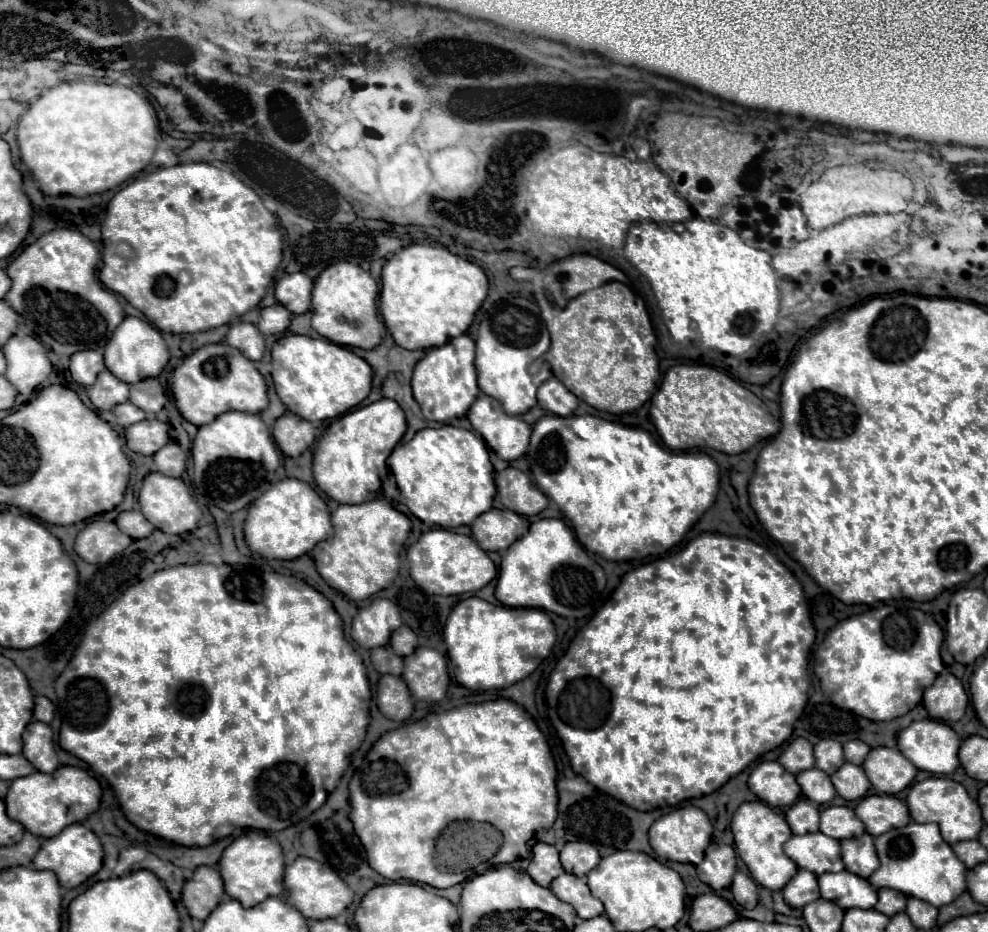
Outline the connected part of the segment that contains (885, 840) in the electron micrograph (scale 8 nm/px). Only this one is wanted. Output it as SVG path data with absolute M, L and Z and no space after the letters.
M907 824L875 838L881 866L871 874L871 886L895 888L905 896L927 900L937 908L953 902L965 890L965 864L953 854L951 846L939 836L935 824Z

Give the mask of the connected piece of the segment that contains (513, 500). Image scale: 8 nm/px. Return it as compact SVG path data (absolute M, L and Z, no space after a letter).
M505 468L503 472L497 472L495 484L505 508L519 512L521 516L535 516L547 506L545 494L525 472L517 468Z

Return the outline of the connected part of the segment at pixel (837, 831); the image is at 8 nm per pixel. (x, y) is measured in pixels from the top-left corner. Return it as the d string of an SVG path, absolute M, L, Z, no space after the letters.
M829 806L821 812L821 832L835 840L845 840L845 838L861 836L865 828L851 808Z

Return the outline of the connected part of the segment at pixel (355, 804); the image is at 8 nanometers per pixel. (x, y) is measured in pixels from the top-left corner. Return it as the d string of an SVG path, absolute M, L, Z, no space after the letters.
M497 699L493 701L465 704L441 714L429 714L420 720L408 720L397 730L385 732L369 750L369 754L363 760L363 766L355 772L353 780L349 782L349 802L351 802L351 822L355 826L355 834L359 836L361 844L365 846L367 852L367 860L371 864L373 870L377 870L381 876L389 878L389 880L413 880L413 882L423 882L435 888L451 888L459 882L463 882L465 878L461 878L463 874L445 874L439 872L433 860L433 852L435 852L435 842L439 838L439 834L445 830L447 824L457 822L457 820L473 820L473 822L489 822L493 824L497 830L503 832L503 848L499 852L515 852L515 860L517 858L527 858L529 854L529 840L535 836L537 830L541 828L551 828L555 818L558 816L558 793L556 788L557 770L553 760L549 744L545 740L545 736L539 732L535 720L525 712L523 706L511 702L511 700Z

